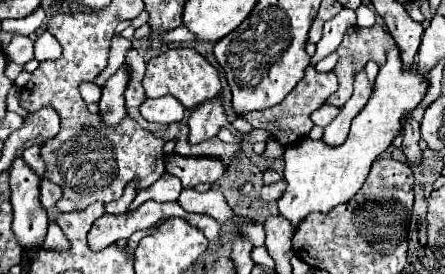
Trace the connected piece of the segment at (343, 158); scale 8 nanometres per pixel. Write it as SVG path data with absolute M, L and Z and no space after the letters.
M394 45L394 49L386 53L386 63L380 67L380 73L376 75L370 101L354 117L350 135L342 145L330 147L322 139L314 141L306 137L286 147L284 179L288 187L278 201L280 215L284 215L296 227L312 211L326 213L336 205L350 201L364 185L376 157L392 145L396 135L400 135L402 121L410 117L412 111L422 103L428 87L428 75L422 77L422 73L418 73L418 63L412 67L402 65L398 45Z

